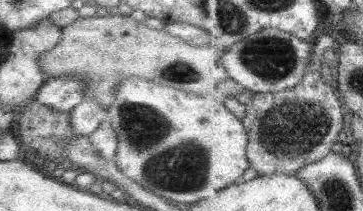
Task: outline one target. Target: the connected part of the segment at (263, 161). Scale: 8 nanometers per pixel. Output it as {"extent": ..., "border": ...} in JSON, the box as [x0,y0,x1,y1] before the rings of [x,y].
{"extent":[242,70,347,177],"border":[[[308,70],[303,82],[295,88],[245,98],[248,118],[242,120],[249,130],[247,157],[258,177],[295,175],[308,164],[323,160],[336,150],[335,144],[344,141],[340,132],[347,110],[333,86],[323,81],[320,71]]]}

